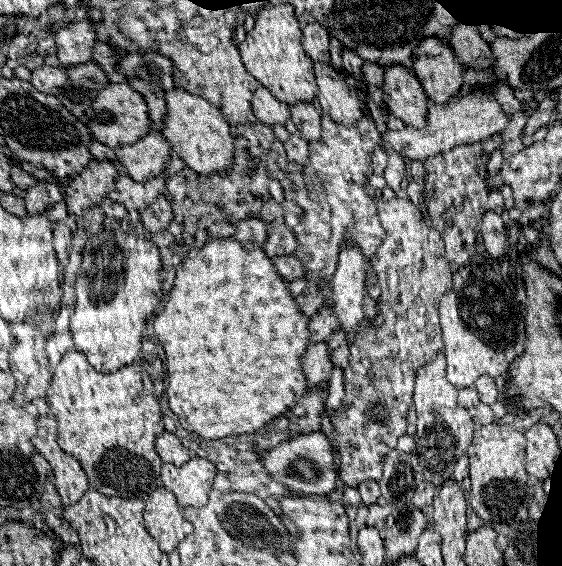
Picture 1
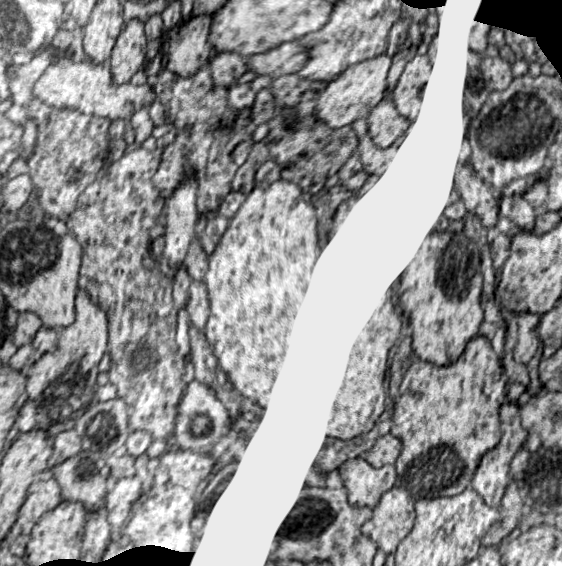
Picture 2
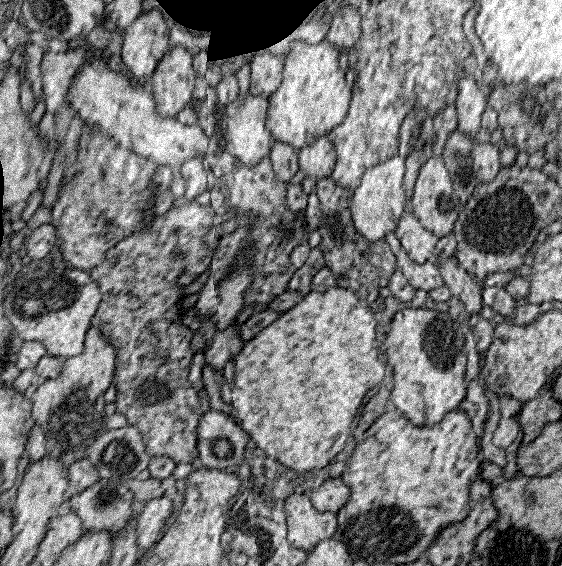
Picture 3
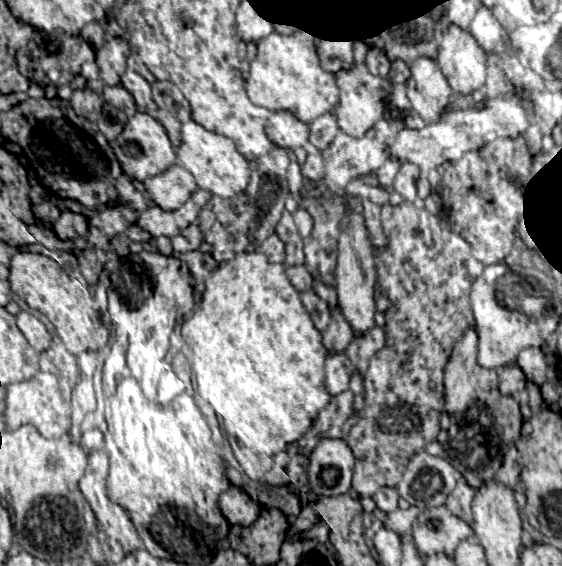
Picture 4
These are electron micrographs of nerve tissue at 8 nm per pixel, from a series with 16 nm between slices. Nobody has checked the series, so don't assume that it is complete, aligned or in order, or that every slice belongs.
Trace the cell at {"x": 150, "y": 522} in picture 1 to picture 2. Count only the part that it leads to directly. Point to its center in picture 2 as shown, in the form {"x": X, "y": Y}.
{"x": 394, "y": 517}

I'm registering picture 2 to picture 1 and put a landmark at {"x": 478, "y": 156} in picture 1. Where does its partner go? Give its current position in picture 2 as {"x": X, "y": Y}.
{"x": 50, "y": 124}

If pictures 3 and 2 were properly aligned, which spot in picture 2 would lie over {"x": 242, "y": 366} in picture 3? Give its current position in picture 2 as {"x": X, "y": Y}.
{"x": 213, "y": 285}

